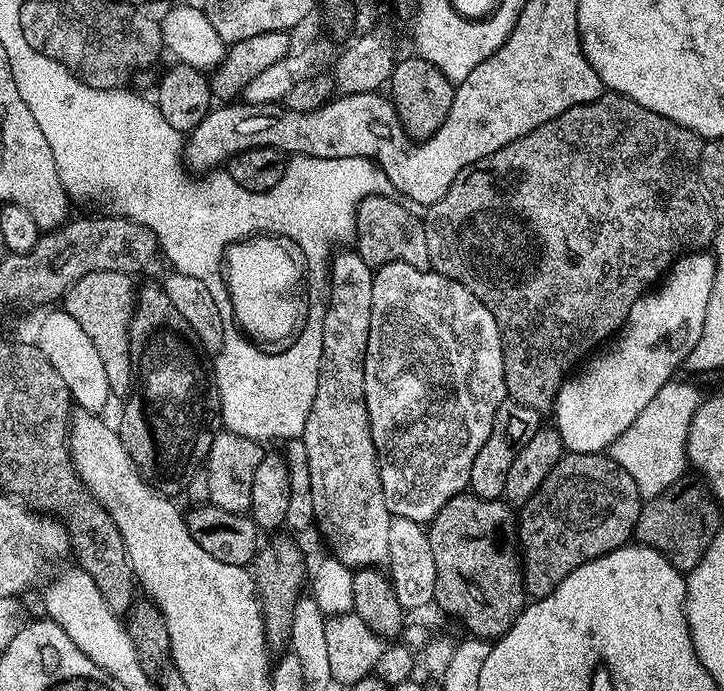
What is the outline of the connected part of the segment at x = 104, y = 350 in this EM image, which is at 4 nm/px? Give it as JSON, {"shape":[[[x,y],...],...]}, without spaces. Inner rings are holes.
{"shape":[[[90,273],[74,282],[62,297],[62,308],[94,342],[106,368],[109,390],[116,398],[127,398],[134,392],[134,349],[128,340],[128,328],[132,325],[132,309],[136,306],[138,292],[135,287],[132,289],[132,281],[133,277],[126,273]]]}

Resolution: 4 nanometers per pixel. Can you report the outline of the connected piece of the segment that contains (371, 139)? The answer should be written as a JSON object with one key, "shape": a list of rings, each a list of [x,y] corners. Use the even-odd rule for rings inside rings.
{"shape":[[[379,91],[368,92],[368,93],[352,93],[338,96],[338,99],[332,100],[329,99],[326,103],[322,104],[320,107],[312,111],[295,111],[292,108],[289,108],[287,105],[281,103],[275,104],[249,104],[247,102],[228,102],[216,107],[213,107],[211,112],[208,112],[206,118],[198,124],[198,126],[189,133],[185,143],[185,161],[187,167],[191,171],[198,171],[198,174],[204,174],[218,167],[221,167],[222,162],[227,163],[230,159],[233,159],[235,155],[239,152],[244,152],[246,149],[250,148],[274,148],[278,149],[280,152],[287,155],[293,156],[308,156],[308,157],[318,157],[318,158],[348,158],[348,157],[366,157],[368,160],[371,160],[373,163],[380,165],[382,158],[390,158],[397,151],[395,147],[388,145],[391,142],[392,136],[388,133],[388,110],[390,114],[391,99]]]}

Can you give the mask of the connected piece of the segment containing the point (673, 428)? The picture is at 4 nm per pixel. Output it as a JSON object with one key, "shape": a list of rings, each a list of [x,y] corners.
{"shape":[[[679,379],[669,380],[654,398],[650,398],[646,410],[630,422],[630,426],[618,434],[618,438],[606,452],[612,457],[630,478],[638,485],[641,501],[653,500],[662,490],[666,490],[675,480],[685,475],[684,467],[689,467],[688,432],[691,429],[692,416],[700,408],[702,395],[692,384],[679,384]]]}

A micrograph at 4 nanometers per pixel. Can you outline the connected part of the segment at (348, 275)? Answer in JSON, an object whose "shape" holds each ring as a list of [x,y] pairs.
{"shape":[[[354,250],[337,251],[328,265],[328,291],[322,326],[322,362],[318,374],[318,390],[314,394],[314,406],[310,406],[310,418],[306,418],[304,435],[306,458],[310,458],[310,494],[314,498],[315,523],[332,547],[331,555],[350,569],[380,566],[387,561],[390,550],[390,522],[392,511],[386,506],[382,494],[380,462],[376,459],[376,447],[368,425],[364,363],[366,346],[370,342],[370,310],[374,298],[372,278],[374,269],[366,266]]]}

